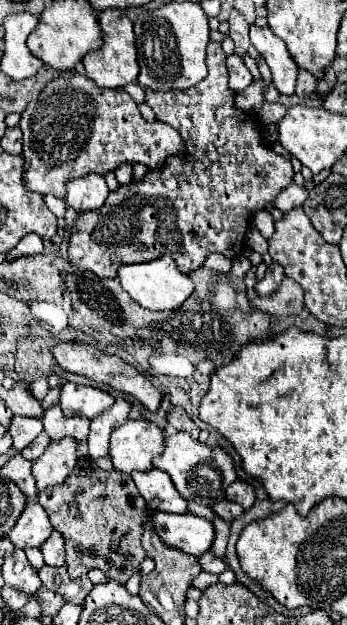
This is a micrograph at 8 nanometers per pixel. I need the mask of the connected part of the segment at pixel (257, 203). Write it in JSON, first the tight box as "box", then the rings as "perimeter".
{"box":[68,41,294,277],"perimeter":[[[210,41],[206,49],[208,75],[204,81],[184,91],[152,91],[146,89],[146,103],[154,109],[156,119],[170,123],[186,143],[186,157],[172,157],[162,171],[148,171],[144,181],[132,181],[110,193],[106,203],[90,213],[80,213],[70,235],[68,259],[80,269],[88,269],[98,277],[116,277],[116,267],[124,263],[146,263],[162,255],[172,255],[178,269],[190,273],[204,265],[210,253],[222,253],[236,259],[244,251],[244,233],[250,217],[270,205],[274,197],[292,183],[294,171],[288,159],[276,155],[262,137],[262,121],[234,107],[236,93],[228,89],[226,55],[220,43]]]}

